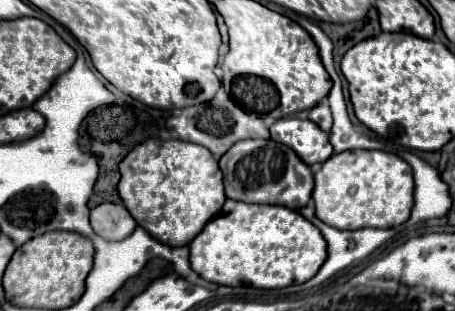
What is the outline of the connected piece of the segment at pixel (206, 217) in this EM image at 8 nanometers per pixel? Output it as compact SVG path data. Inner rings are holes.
M147 140L133 148L123 158L123 162L119 164L119 172L121 180L117 190L125 208L135 218L137 224L141 224L155 240L167 246L187 246L203 230L203 226L217 214L217 210L221 210L223 202L227 200L223 194L223 174L219 170L217 160L205 146L193 142Z

